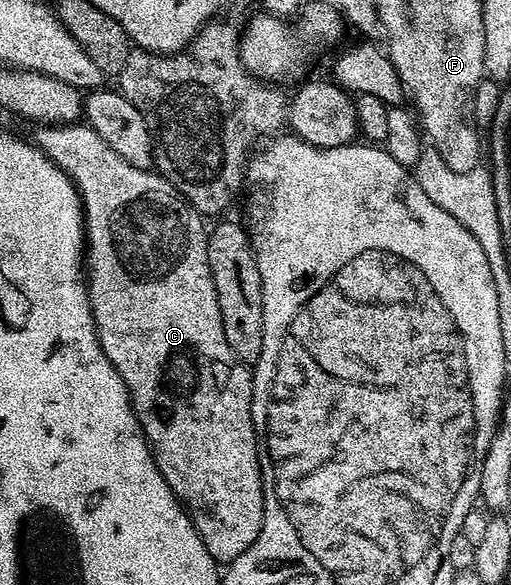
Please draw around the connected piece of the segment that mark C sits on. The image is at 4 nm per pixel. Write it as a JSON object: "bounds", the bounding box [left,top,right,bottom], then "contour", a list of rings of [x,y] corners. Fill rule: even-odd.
{"bounds":[34,123,266,563],"contour":[[[87,123],[74,125],[45,125],[35,130],[34,144],[43,151],[55,165],[68,176],[80,193],[80,202],[84,204],[84,228],[86,230],[86,280],[88,298],[92,301],[92,314],[96,324],[96,334],[100,340],[102,351],[106,355],[126,383],[128,394],[132,400],[132,410],[136,413],[138,423],[142,427],[148,446],[152,449],[152,458],[156,461],[158,471],[162,471],[162,479],[174,491],[180,504],[194,523],[202,543],[206,543],[206,551],[217,563],[230,563],[258,539],[258,531],[262,531],[264,522],[264,490],[266,478],[260,469],[260,451],[256,444],[256,429],[252,426],[252,374],[253,370],[245,362],[238,360],[234,351],[230,351],[230,343],[226,343],[226,331],[222,327],[222,311],[218,307],[218,291],[214,287],[214,279],[210,271],[208,258],[209,230],[204,229],[205,218],[193,205],[181,195],[169,181],[152,169],[130,167],[122,155],[114,155],[114,151]]]}

